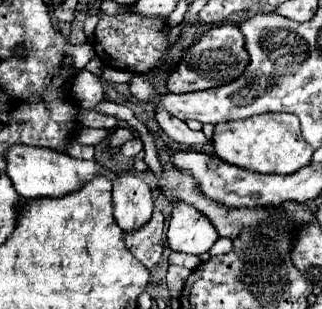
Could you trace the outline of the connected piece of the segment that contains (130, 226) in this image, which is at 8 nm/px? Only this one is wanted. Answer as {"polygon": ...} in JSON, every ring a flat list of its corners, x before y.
{"polygon":[[119,174,119,182,113,182,113,216,117,226,123,232,135,232,141,230,153,214,153,196,147,186,137,174]]}

